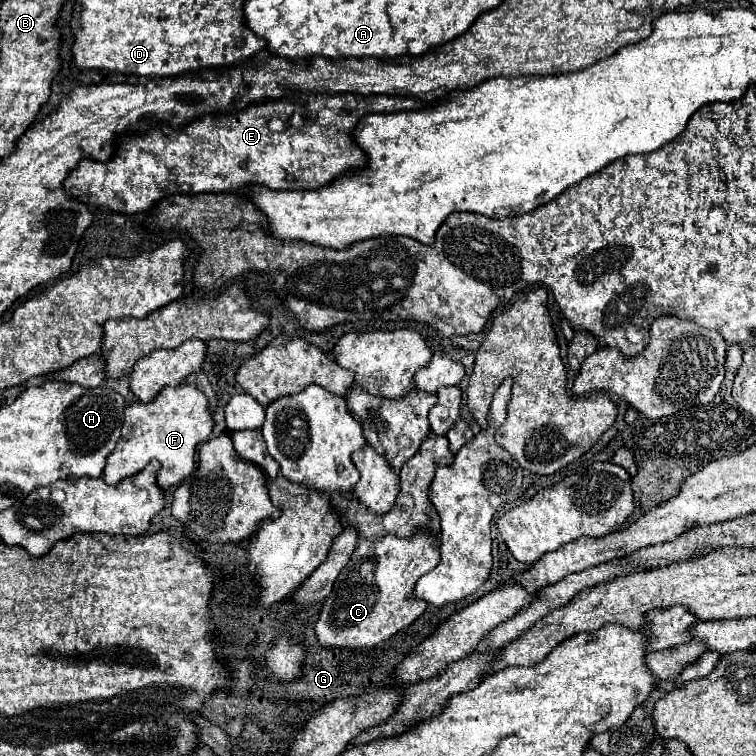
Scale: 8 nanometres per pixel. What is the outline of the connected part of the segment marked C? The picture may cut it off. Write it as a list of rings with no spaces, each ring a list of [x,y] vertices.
[[[385,537],[383,541],[361,541],[353,551],[349,563],[335,579],[331,595],[315,623],[315,637],[321,647],[329,649],[365,649],[375,647],[395,633],[407,629],[417,617],[423,615],[427,603],[415,599],[413,587],[419,577],[429,573],[439,563],[439,541],[431,545],[427,537],[397,539]]]

